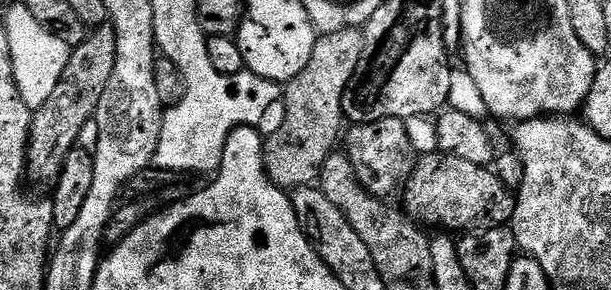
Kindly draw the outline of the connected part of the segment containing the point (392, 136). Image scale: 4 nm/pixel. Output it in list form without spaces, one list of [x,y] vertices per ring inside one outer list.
[[[402,117],[393,119],[381,119],[368,125],[351,125],[345,133],[345,152],[349,163],[353,163],[353,171],[357,179],[375,197],[391,199],[395,192],[402,190],[405,179],[411,176],[413,168],[413,156],[411,157],[411,133],[407,130],[408,122]]]

